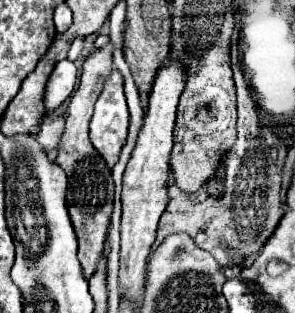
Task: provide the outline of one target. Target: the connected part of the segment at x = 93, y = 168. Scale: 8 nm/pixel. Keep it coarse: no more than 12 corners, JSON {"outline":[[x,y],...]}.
{"outline":[[113,46],[93,52],[65,112],[55,164],[89,278],[103,254],[113,178],[89,120]]}

